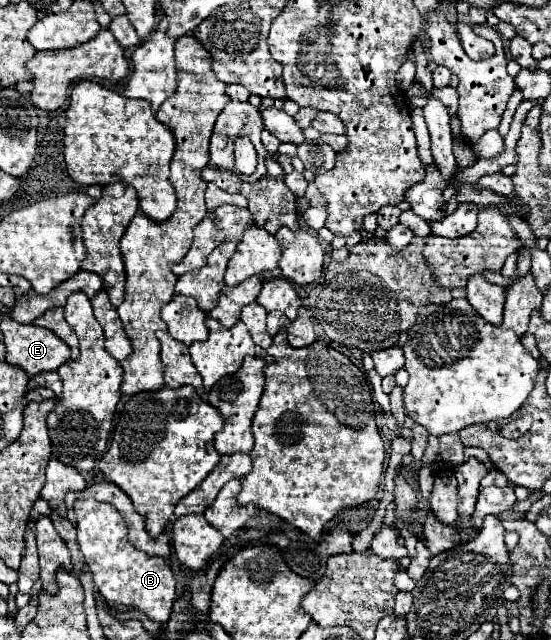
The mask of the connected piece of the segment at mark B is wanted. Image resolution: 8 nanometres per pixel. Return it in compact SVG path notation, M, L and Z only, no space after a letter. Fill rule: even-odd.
M83 498L75 502L77 514L77 542L93 572L95 586L107 600L109 608L117 612L139 610L157 624L165 624L171 614L171 606L177 598L175 578L171 568L163 558L147 556L145 552L133 548L127 538L125 518L115 510L115 506L97 502L95 498Z

